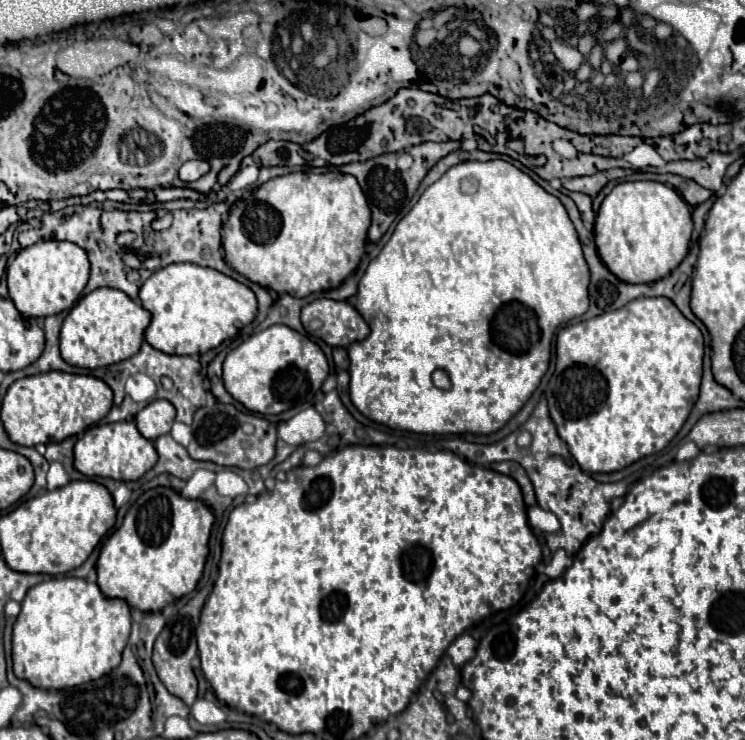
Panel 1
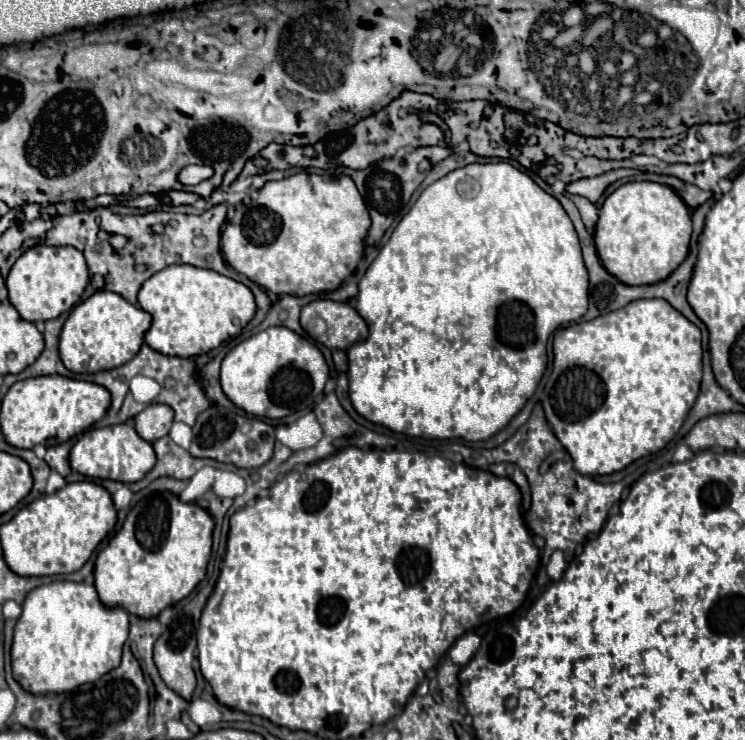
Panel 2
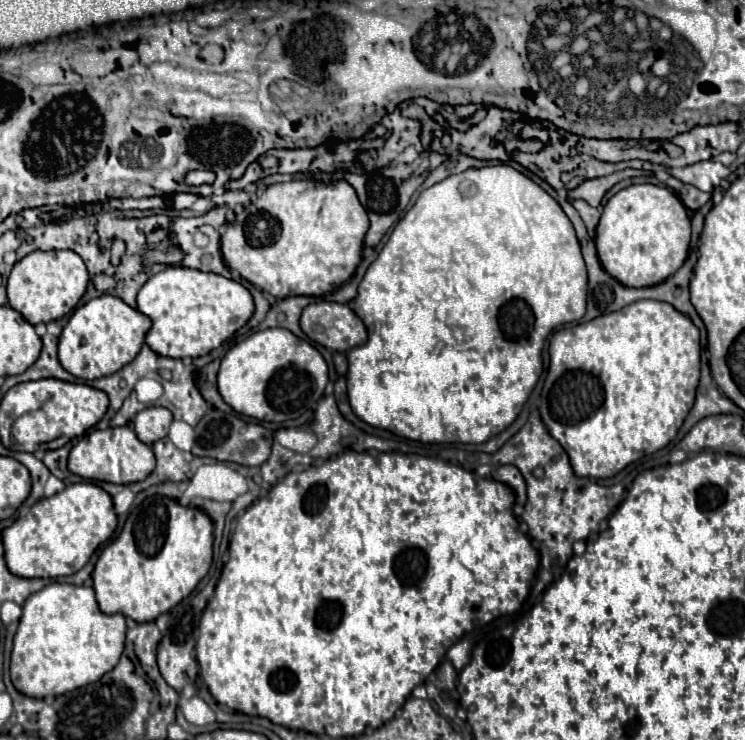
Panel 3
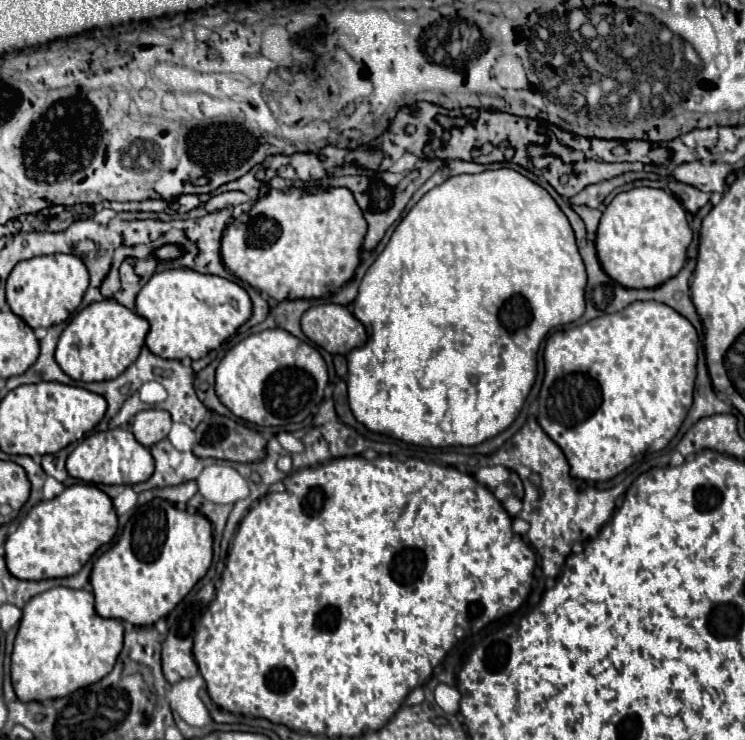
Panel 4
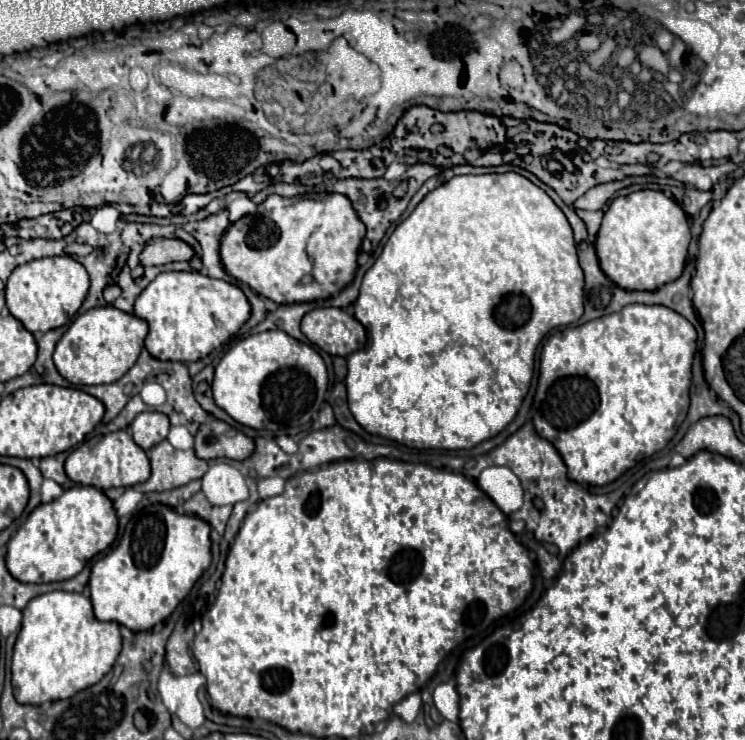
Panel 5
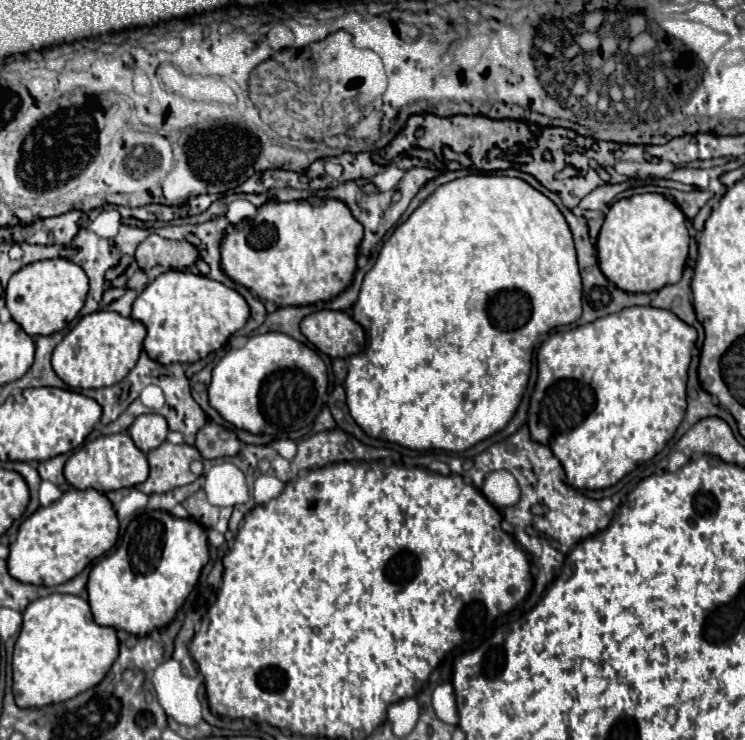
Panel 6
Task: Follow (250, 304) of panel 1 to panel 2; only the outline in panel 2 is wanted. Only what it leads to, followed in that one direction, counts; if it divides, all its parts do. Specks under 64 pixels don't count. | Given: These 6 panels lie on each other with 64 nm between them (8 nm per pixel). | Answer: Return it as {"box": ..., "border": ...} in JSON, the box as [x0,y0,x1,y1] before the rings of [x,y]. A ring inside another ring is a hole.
{"box":[138,264,256,358],"border":[[[188,264],[168,266],[150,276],[138,292],[138,306],[152,316],[146,344],[160,354],[180,358],[194,358],[218,348],[239,335],[256,312],[254,296],[244,284]]]}

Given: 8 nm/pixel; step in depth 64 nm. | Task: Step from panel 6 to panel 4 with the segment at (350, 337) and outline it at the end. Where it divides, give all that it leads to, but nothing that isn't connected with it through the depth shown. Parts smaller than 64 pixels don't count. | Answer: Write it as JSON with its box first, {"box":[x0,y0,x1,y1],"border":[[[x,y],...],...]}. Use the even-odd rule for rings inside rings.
{"box":[302,304,366,354],"border":[[[320,304],[308,308],[302,316],[302,332],[330,354],[348,354],[366,344],[366,328],[348,308],[338,304]]]}

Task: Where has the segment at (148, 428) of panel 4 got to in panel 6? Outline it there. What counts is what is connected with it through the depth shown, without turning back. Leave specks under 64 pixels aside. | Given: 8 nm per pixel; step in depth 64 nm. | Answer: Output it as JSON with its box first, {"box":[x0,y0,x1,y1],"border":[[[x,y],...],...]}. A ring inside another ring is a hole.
{"box":[128,414,168,454],"border":[[[142,414],[128,428],[128,434],[132,436],[134,444],[146,454],[166,440],[168,424],[160,414]]]}

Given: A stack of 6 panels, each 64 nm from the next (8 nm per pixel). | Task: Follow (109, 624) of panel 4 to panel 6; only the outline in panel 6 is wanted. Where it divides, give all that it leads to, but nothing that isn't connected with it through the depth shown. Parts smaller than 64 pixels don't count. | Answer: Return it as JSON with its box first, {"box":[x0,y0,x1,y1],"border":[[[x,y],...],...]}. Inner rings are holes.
{"box":[12,594,118,708],"border":[[[52,594],[40,600],[34,600],[24,610],[24,622],[20,636],[14,646],[12,672],[14,672],[14,696],[20,708],[42,708],[48,704],[58,704],[78,696],[80,692],[94,688],[110,670],[112,662],[118,656],[118,638],[116,630],[100,626],[90,614],[90,606],[84,598],[72,594]]]}

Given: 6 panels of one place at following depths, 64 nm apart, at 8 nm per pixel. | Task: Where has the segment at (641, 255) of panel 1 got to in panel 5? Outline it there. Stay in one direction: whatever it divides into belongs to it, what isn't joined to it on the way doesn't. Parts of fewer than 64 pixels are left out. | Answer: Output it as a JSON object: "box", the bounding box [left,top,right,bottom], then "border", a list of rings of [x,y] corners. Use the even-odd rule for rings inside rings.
{"box":[596,190,690,290],"border":[[[660,190],[618,196],[604,212],[596,254],[602,272],[624,290],[658,290],[680,278],[688,254],[690,228],[684,210]]]}

